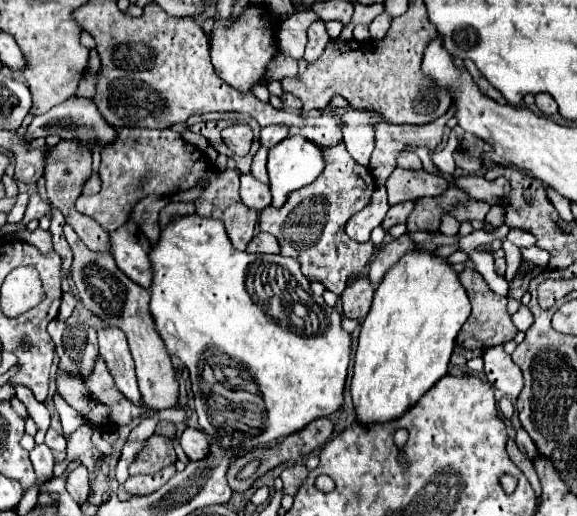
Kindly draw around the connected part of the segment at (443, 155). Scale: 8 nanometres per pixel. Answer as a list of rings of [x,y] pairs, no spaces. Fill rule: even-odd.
[[[452,131],[450,133],[448,143],[446,147],[439,152],[435,152],[431,159],[436,167],[438,167],[442,172],[453,175],[456,164],[453,158],[453,153],[459,145],[459,140],[456,137],[456,134]]]

